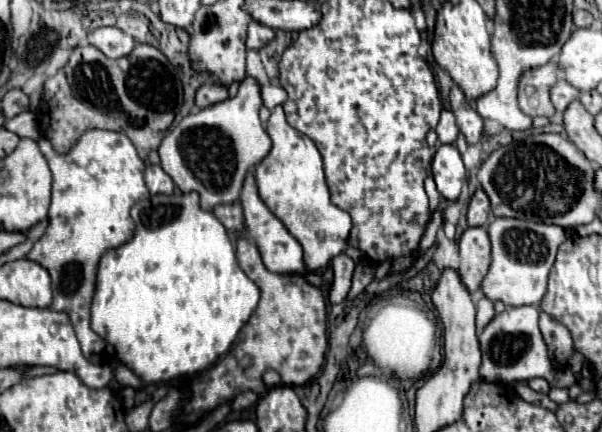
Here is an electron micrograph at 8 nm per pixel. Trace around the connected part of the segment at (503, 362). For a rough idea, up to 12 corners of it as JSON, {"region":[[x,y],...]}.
{"region":[[509,306],[479,336],[493,384],[545,378],[555,366],[537,306]]}

